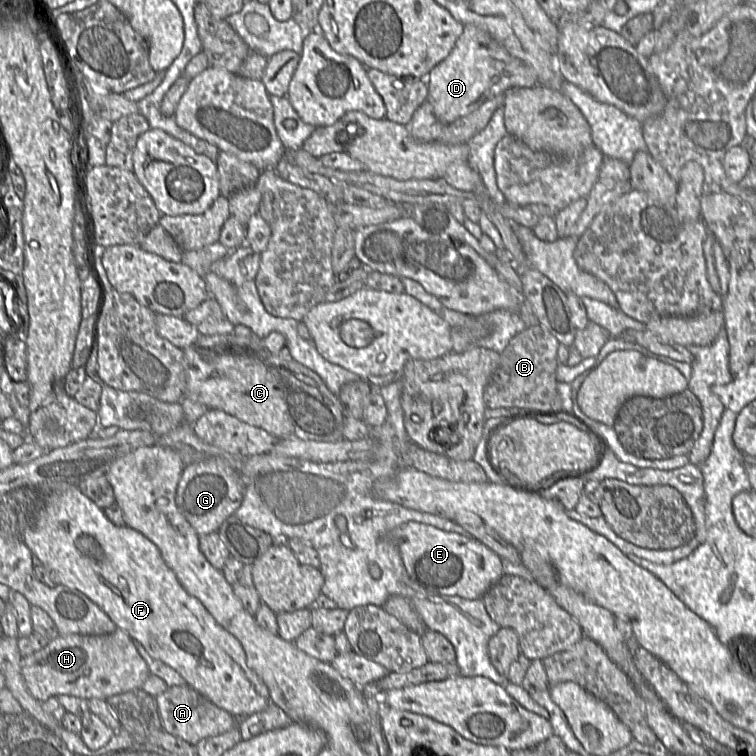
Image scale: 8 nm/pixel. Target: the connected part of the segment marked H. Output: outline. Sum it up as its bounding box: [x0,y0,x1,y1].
[21,628,150,702]

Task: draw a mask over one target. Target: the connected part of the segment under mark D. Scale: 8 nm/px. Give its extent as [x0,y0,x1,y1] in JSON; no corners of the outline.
[425,24,539,124]

